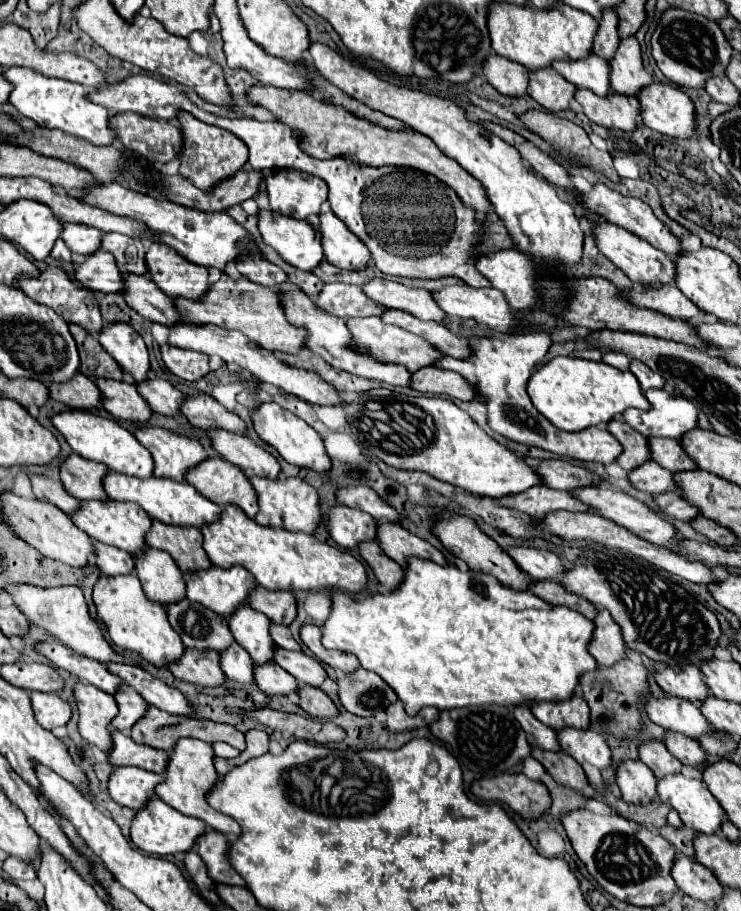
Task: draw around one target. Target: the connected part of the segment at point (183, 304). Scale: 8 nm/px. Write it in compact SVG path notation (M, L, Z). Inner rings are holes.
M222 275L216 283L208 287L204 297L200 299L186 299L186 297L176 297L174 307L180 313L182 319L190 323L210 323L222 329L236 329L244 333L250 341L256 341L260 347L268 351L286 351L286 353L298 353L304 345L306 333L302 329L294 329L280 307L278 301L278 287L262 287L256 285L248 279L238 279L232 281L228 275Z

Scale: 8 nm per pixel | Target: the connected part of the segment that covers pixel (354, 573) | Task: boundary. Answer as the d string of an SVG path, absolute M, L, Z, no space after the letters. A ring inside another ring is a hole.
M228 505L218 523L204 525L204 551L218 567L242 565L246 567L258 585L270 591L322 591L338 589L342 593L360 593L366 589L368 575L364 565L346 551L326 545L312 535L292 533L286 529L262 527L254 523L246 513Z

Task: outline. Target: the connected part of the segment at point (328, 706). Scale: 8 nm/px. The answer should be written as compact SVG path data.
M300 683L298 695L300 695L300 707L302 707L310 717L326 719L326 717L336 717L336 715L340 715L340 711L338 711L338 707L334 705L334 701L332 701L322 689L316 689L316 687L310 687L310 685Z

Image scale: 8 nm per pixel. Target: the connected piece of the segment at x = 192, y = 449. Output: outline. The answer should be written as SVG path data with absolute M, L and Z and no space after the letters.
M140 427L134 437L150 451L156 463L156 477L168 477L172 481L184 481L186 473L208 459L206 449L184 435L176 435L160 427Z

